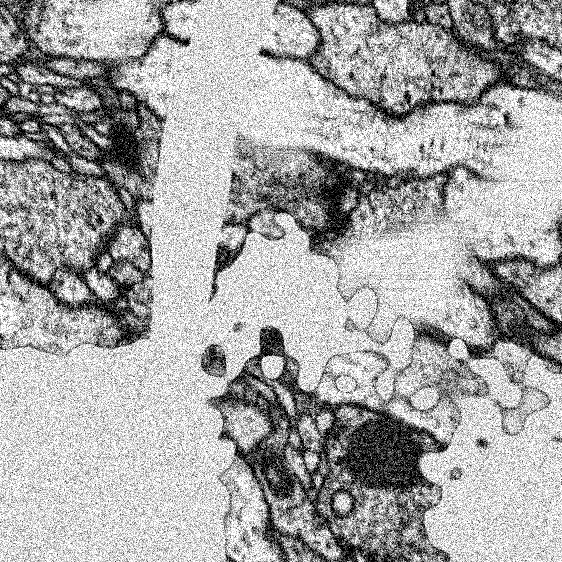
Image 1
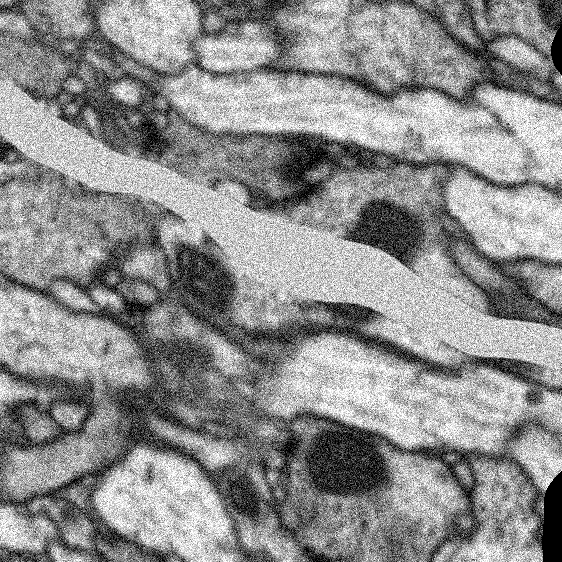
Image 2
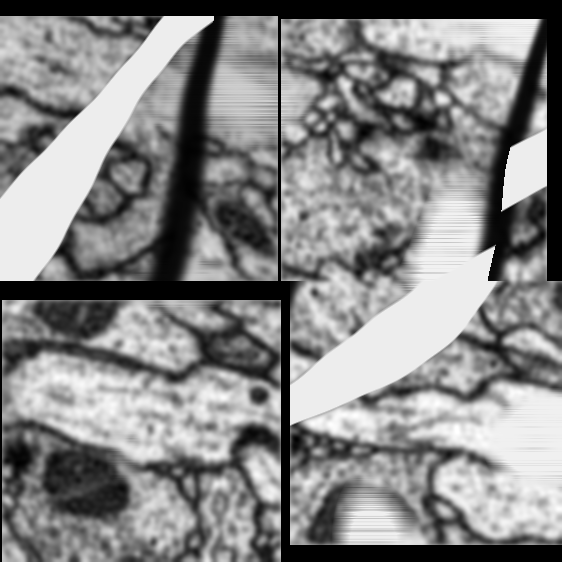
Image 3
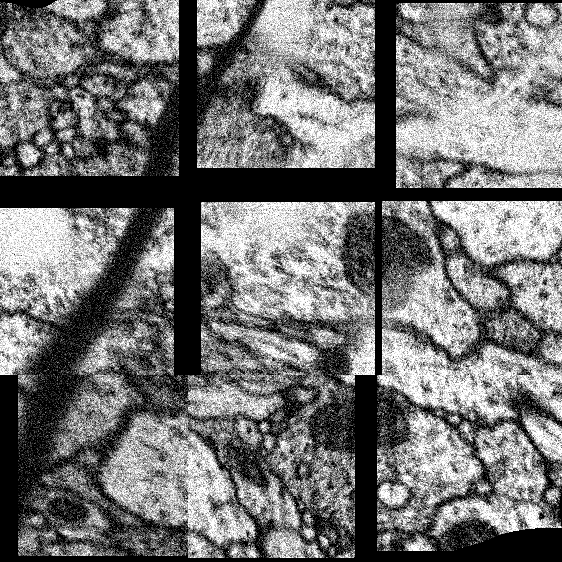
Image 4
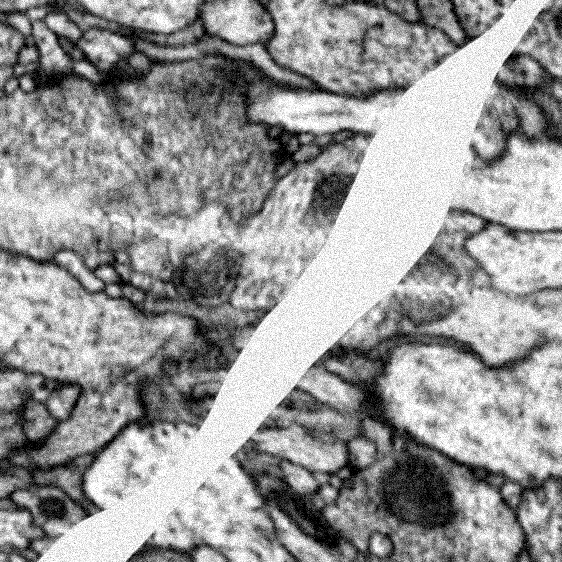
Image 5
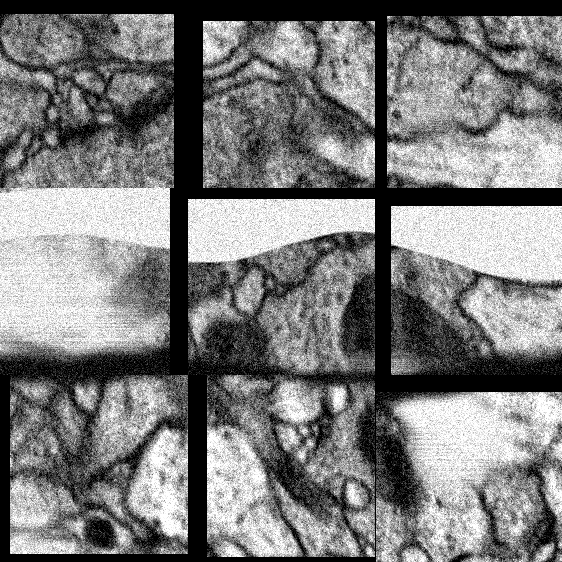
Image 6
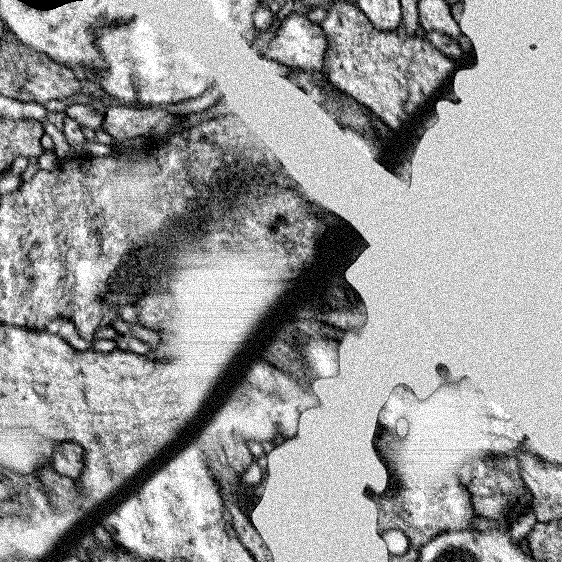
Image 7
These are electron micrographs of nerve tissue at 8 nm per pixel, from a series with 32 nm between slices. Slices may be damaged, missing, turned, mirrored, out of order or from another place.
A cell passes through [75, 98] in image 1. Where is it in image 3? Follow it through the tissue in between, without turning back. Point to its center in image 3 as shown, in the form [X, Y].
[402, 93]

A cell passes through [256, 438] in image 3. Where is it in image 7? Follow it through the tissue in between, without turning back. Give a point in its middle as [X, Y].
[561, 493]

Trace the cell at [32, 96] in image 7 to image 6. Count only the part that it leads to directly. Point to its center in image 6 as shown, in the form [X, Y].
[32, 35]

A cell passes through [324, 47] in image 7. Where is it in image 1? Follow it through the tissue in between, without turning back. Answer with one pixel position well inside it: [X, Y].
[285, 31]

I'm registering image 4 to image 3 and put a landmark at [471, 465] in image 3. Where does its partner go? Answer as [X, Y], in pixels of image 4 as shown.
[482, 175]

